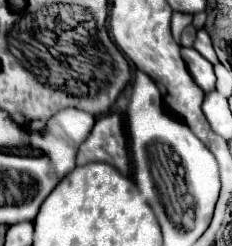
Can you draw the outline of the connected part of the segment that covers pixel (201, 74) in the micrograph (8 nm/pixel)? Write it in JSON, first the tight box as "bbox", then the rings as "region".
{"bbox":[182,48,216,92],"region":[[[182,48],[182,60],[188,66],[188,72],[192,74],[194,82],[204,90],[204,92],[212,92],[214,84],[216,84],[216,76],[212,70],[212,64],[200,56],[194,48]]]}

